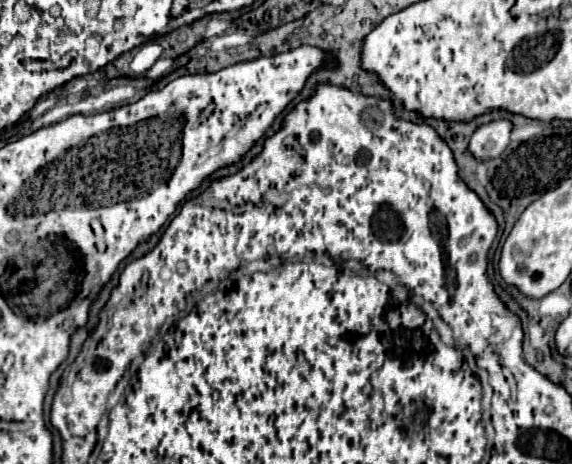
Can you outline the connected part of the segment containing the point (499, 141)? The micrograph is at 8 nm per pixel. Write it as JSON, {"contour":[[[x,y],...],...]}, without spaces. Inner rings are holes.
{"contour":[[[496,119],[486,125],[480,125],[470,139],[470,151],[476,159],[482,161],[498,157],[508,147],[512,129],[514,123],[510,119]]]}

